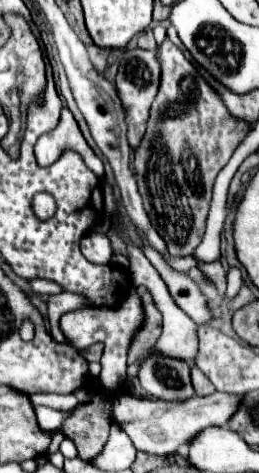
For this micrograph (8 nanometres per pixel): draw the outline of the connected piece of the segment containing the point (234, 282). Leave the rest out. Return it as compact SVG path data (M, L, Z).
M230 268L228 270L228 290L226 290L226 294L232 298L240 290L240 284L242 284L240 268Z

